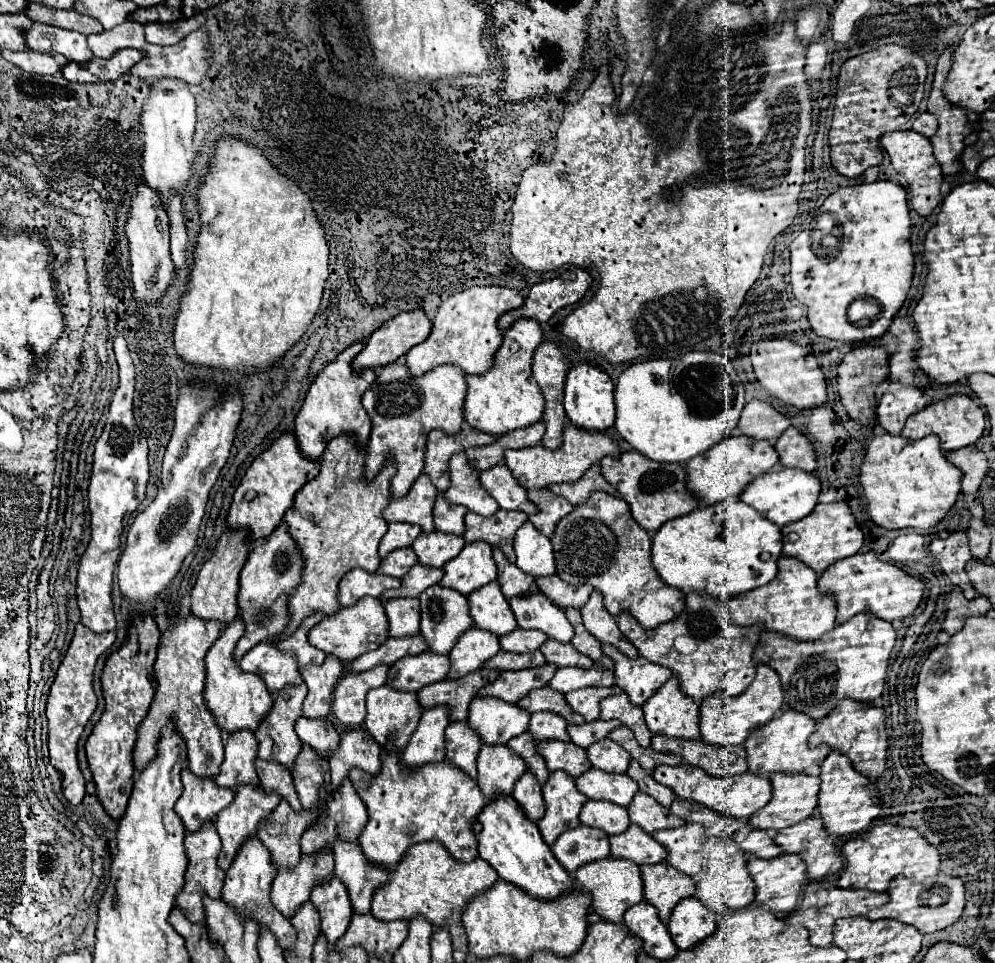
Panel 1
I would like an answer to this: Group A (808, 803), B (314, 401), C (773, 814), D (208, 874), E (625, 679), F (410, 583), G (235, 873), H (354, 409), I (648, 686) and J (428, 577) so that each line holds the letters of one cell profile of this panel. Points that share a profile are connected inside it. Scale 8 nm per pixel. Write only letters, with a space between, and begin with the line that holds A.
A C
B H
D
E I
F J
G

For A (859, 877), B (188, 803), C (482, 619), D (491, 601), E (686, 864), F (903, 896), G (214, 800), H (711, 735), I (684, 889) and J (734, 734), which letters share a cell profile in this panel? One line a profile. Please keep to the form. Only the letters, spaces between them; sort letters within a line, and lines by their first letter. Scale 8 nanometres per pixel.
A
B G
C D
E
F
H J
I

